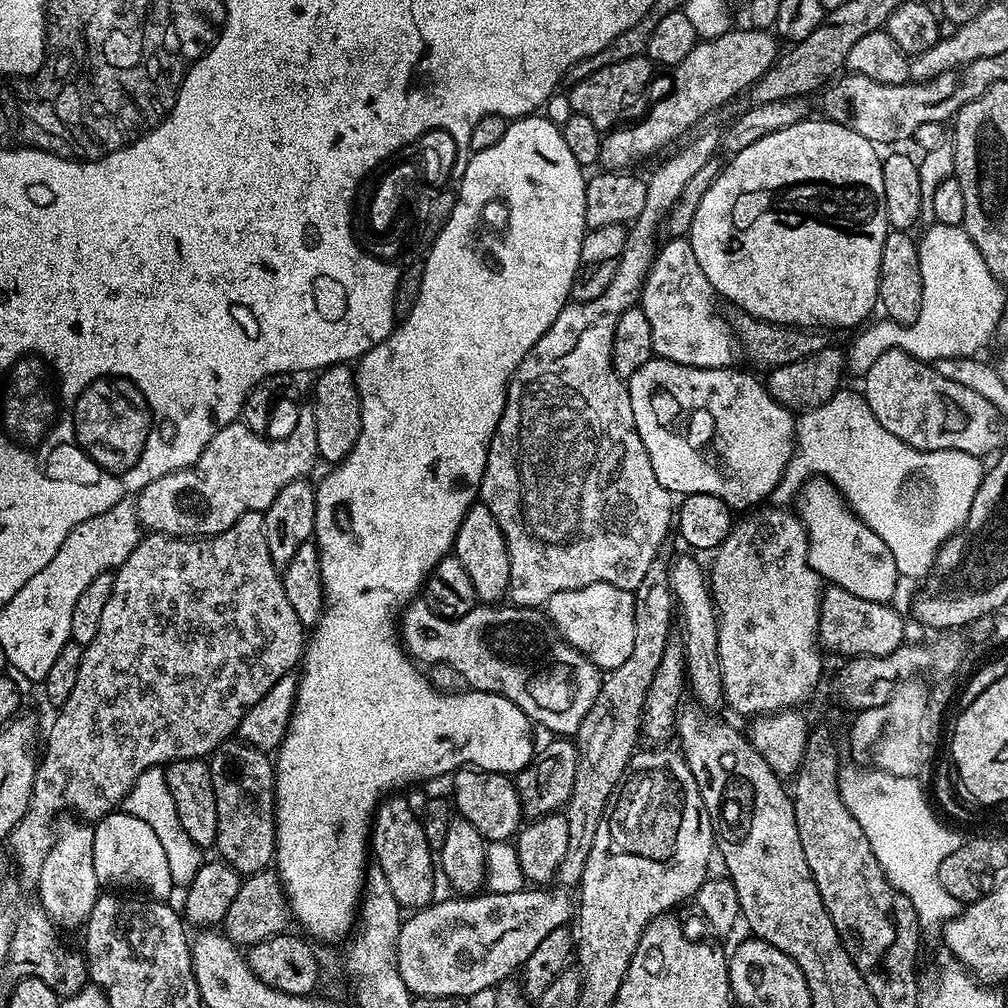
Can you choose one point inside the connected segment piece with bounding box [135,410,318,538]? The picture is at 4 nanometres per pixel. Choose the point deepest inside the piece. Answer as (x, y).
(241, 471)

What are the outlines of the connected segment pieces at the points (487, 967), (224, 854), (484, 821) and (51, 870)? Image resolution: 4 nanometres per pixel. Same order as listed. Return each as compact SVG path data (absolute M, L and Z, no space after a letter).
M523 888L518 891L504 891L504 892L484 892L481 894L474 894L471 896L453 896L448 900L433 901L425 908L417 909L411 913L400 925L400 933L396 939L396 969L400 971L402 982L406 982L406 986L412 991L413 997L419 998L421 996L459 996L461 998L469 998L474 994L497 987L501 981L509 979L516 971L523 967L523 964L534 952L535 947L538 946L542 939L550 934L551 930L565 927L570 921L571 916L576 912L576 906L572 897L567 895L567 891L559 890L560 892L548 892L552 890L545 890L542 888Z
M229 738L212 753L207 761L214 782L214 798L218 814L218 830L214 845L219 859L229 864L241 877L247 878L267 869L276 854L276 774L269 753L245 744L239 738Z
M465 766L457 768L451 780L450 796L454 801L455 811L466 822L470 822L470 826L474 826L474 830L478 830L485 841L511 841L519 833L522 827L520 795L515 783L505 773L481 772L478 768Z
M76 818L64 819L59 821L56 841L52 843L50 854L46 854L46 862L42 862L40 879L35 881L34 888L40 891L39 907L57 929L80 930L87 924L94 902L102 895L102 885L98 882L98 874L94 874L93 825Z

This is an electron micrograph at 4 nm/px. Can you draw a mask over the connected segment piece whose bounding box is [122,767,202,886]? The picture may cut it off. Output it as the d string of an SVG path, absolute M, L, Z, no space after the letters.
M164 768L142 770L142 774L138 774L134 786L130 786L122 808L134 818L142 818L142 822L146 822L146 826L150 826L150 830L154 830L158 842L162 842L162 850L166 850L166 862L170 865L170 878L173 885L187 886L191 884L194 874L198 874L202 863L202 857L200 857L202 849L193 842L190 834L186 834L186 830L182 830L182 822L178 818L174 798L170 798L170 786L164 777Z

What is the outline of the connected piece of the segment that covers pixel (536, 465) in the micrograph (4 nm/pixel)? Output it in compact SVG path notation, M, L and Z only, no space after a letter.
M704 132L697 140L692 140L681 152L676 152L653 176L647 177L646 186L646 210L638 214L638 218L632 221L628 233L628 245L624 247L624 252L619 260L615 261L614 269L616 273L612 276L612 281L605 286L604 292L597 294L593 300L588 300L585 304L575 304L569 302L564 309L554 318L550 330L538 338L536 345L529 350L526 358L518 366L516 373L512 375L511 382L508 383L508 397L502 410L502 418L496 427L494 438L490 442L490 450L486 458L486 470L480 483L479 499L494 514L502 534L506 538L506 546L510 554L510 582L508 583L508 596L511 603L517 608L539 609L547 605L554 594L565 592L566 590L578 590L582 586L591 584L609 584L618 586L627 592L635 592L638 582L642 582L646 570L650 570L650 562L658 555L659 548L668 534L668 527L674 524L674 496L663 488L662 483L654 476L654 469L650 462L650 454L646 452L646 447L642 444L642 439L638 436L635 429L633 407L630 404L630 394L628 393L627 383L618 375L612 365L612 343L614 334L618 326L618 318L627 308L633 307L639 301L640 291L644 289L644 279L648 277L648 272L652 269L652 262L656 259L658 243L656 244L656 231L659 233L662 228L662 221L668 211L678 202L682 194L682 186L686 186L693 174L701 166L706 166L708 160L713 159L718 152L718 136L712 132Z

